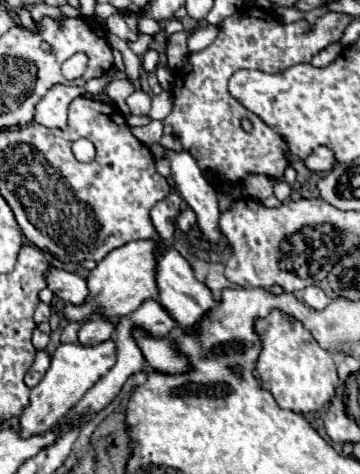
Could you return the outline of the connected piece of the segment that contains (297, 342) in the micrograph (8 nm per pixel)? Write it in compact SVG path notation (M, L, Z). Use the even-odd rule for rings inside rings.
M273 311L265 321L257 321L257 331L265 337L261 357L257 361L257 373L281 409L295 413L315 413L321 411L333 397L337 387L337 371L333 355L325 353L313 341L313 335L293 317L285 317L281 311Z

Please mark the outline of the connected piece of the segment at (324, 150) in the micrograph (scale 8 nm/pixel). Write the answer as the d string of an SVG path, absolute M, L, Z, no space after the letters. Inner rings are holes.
M317 147L313 153L311 153L311 157L305 161L305 165L311 169L311 171L317 171L317 173L321 173L321 171L331 171L333 169L333 165L337 163L337 159L335 159L335 155L333 155L333 151L329 149L329 147Z

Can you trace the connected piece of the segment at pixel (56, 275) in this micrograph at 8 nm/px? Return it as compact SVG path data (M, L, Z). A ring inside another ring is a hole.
M49 267L45 273L45 281L47 287L65 303L73 303L73 305L81 305L87 297L87 285L85 279L81 279L75 273L69 273L65 269L57 269L57 267Z

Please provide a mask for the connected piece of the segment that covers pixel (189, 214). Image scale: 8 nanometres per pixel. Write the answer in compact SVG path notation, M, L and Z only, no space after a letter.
M185 209L185 211L181 211L179 217L177 217L177 229L183 231L183 233L187 233L187 231L195 225L195 221L197 221L195 213L193 213L191 209Z

